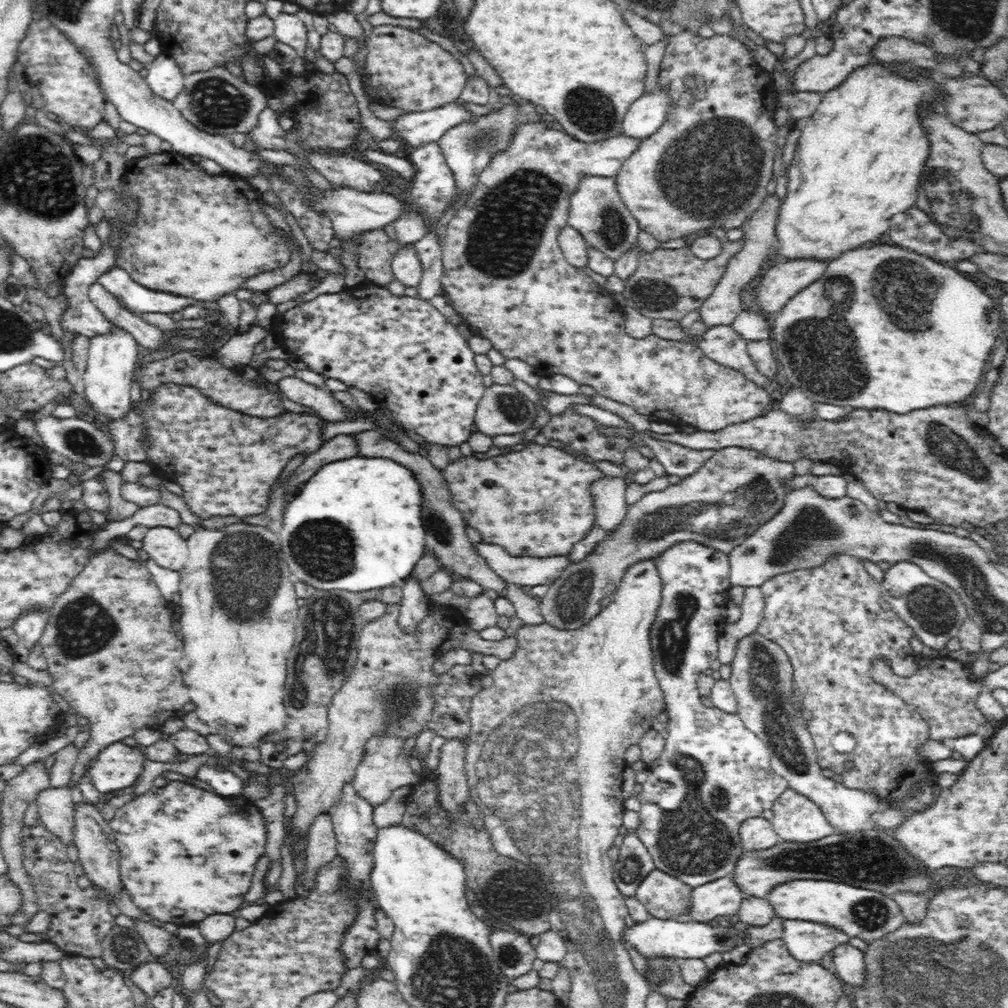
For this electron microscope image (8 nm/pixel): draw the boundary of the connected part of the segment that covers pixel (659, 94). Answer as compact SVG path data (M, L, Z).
M656 85L650 94L644 94L629 107L622 121L623 135L644 140L655 134L670 108L669 92Z

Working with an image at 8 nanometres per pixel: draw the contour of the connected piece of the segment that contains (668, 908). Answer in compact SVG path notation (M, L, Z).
M655 868L643 878L635 892L635 897L647 908L650 916L662 920L685 919L692 904L692 888L685 882Z

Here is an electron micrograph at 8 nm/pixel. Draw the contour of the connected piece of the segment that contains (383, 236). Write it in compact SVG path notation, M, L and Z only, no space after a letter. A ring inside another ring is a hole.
M384 229L363 234L361 244L356 247L356 263L366 275L369 285L376 284L382 287L392 281L395 276L391 269L391 260L401 249L400 245L401 243L390 238Z

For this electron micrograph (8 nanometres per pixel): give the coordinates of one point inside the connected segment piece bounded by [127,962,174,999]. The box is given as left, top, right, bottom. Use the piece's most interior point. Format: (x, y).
(152, 977)

